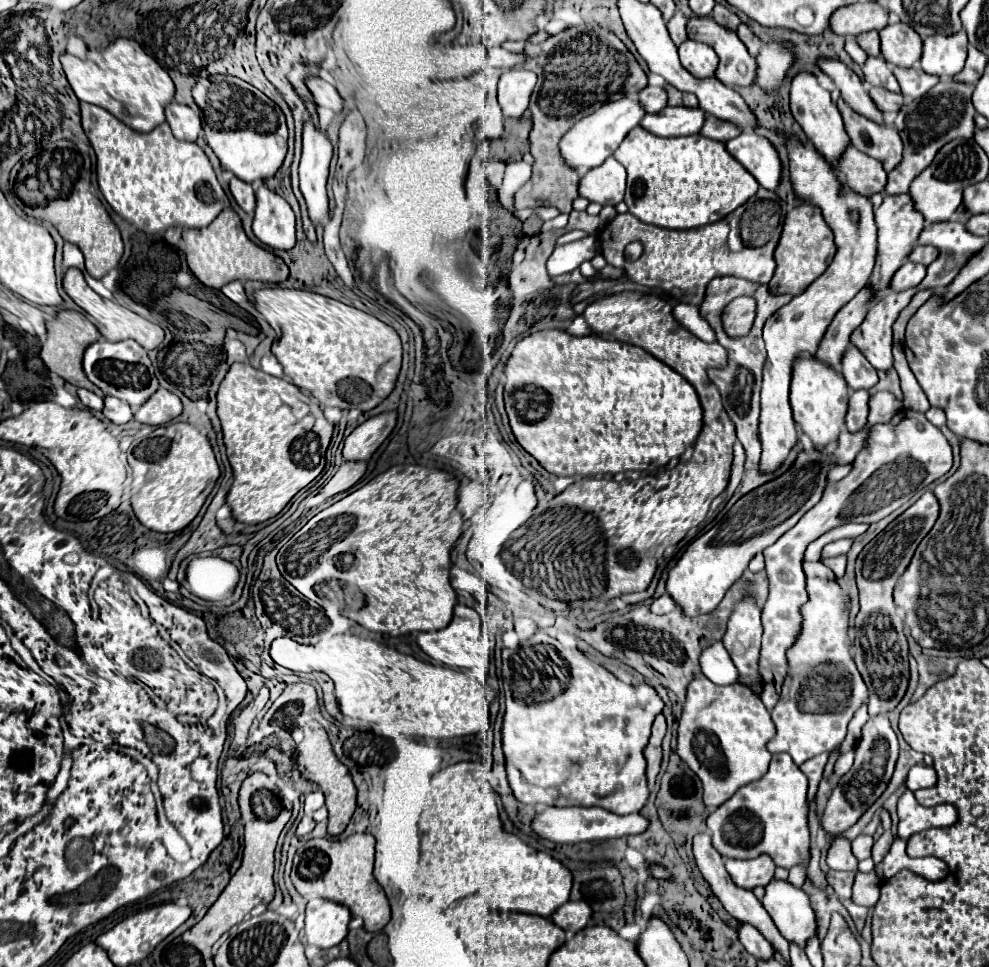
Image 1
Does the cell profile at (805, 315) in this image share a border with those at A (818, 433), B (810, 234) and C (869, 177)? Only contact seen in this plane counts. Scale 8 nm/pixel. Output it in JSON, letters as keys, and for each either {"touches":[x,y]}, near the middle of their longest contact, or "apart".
{"A":{"touches":[789,389]},"B":{"touches":[834,244]},"C":{"touches":[850,188]}}

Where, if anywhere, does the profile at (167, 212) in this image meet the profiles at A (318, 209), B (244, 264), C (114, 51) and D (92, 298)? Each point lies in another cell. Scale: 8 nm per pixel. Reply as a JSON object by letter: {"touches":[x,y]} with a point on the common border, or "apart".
{"A":"apart","B":{"touches":[209,224]},"C":{"touches":[120,119]},"D":"apart"}

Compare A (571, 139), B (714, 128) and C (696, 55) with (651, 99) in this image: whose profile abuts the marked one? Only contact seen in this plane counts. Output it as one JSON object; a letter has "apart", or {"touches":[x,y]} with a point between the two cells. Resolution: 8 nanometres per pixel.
{"A":{"touches":[640,105]},"B":"apart","C":"apart"}

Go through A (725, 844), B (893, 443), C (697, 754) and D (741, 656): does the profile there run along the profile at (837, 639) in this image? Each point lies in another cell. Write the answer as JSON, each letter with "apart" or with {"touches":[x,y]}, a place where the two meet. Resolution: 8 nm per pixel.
{"A":{"touches":[789,755]},"B":{"touches":[798,635]},"C":{"touches":[773,736]},"D":"apart"}

